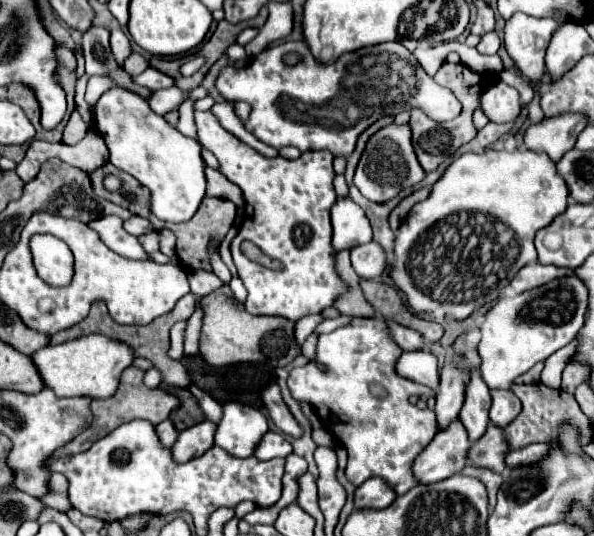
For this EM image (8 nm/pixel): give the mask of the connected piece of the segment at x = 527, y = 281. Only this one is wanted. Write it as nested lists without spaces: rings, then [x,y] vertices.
[[[533,263],[533,265],[523,267],[523,269],[515,275],[515,279],[513,279],[505,289],[502,289],[502,291],[504,293],[506,290],[512,294],[513,292],[523,293],[523,291],[535,289],[535,287],[539,287],[539,285],[545,285],[547,281],[553,281],[555,277],[569,277],[571,273],[575,273],[575,271],[573,271],[573,269],[567,269],[567,267]]]

